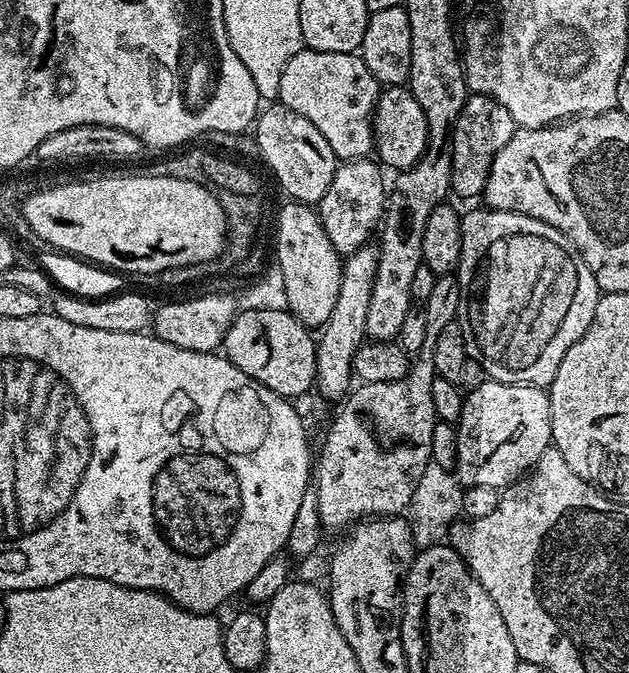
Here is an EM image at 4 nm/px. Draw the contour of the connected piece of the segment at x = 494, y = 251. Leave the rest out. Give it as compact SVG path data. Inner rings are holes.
M480 206L477 212L464 212L460 221L462 250L459 271L466 277L466 307L458 317L469 361L479 364L491 379L507 384L533 384L547 389L566 350L586 334L594 322L594 310L602 295L590 266L582 262L578 250L554 226L517 212L494 212Z

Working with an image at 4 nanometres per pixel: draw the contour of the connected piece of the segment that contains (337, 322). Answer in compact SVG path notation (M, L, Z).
M365 246L350 253L343 261L338 300L334 302L334 310L330 310L330 318L318 332L314 388L321 397L324 395L328 400L343 401L354 384L352 362L357 349L366 340L366 313L370 310L370 290L374 286L376 254L375 247Z

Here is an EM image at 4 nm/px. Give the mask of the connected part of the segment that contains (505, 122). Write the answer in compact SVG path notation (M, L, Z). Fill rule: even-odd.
M469 95L455 124L452 125L451 191L455 195L457 192L460 196L479 197L483 193L490 166L494 162L498 150L502 150L502 146L506 146L506 142L510 142L517 127L514 118L510 118L506 106L502 106L489 96Z

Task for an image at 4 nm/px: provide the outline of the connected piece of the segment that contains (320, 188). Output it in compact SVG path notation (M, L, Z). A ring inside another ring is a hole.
M265 107L254 121L256 148L261 158L268 163L269 170L276 175L285 197L311 206L319 205L336 173L336 152L330 142L322 138L314 122L302 118L302 114L294 114L294 110L289 108L275 107Z

